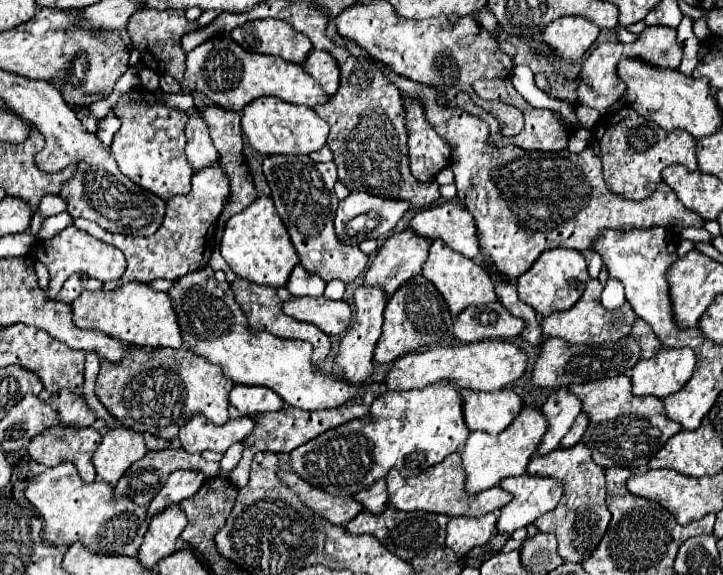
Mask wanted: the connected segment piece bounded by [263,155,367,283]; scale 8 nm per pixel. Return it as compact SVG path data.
M279 155L263 161L263 173L271 187L271 199L299 253L301 265L323 281L355 281L367 267L367 255L357 245L341 245L333 233L333 213L339 199L333 193L337 181L335 163L315 163L309 155Z

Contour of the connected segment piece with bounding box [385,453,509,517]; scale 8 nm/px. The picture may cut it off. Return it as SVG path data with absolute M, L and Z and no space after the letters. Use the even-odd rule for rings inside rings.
M453 453L449 455L443 463L429 467L427 471L415 475L415 477L401 477L395 469L391 469L385 477L387 481L387 493L389 493L389 503L399 509L399 511L429 511L429 513L445 513L449 517L455 517L453 513L457 513L459 517L481 517L489 511L501 509L501 505L505 505L505 501L509 501L509 495L499 489L487 489L475 495L465 493L463 489L463 469L461 469L461 455Z

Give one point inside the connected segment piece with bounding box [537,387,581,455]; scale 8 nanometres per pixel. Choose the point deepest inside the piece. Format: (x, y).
(560, 410)

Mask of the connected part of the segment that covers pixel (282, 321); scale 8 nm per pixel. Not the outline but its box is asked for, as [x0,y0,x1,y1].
[231,279,329,365]

